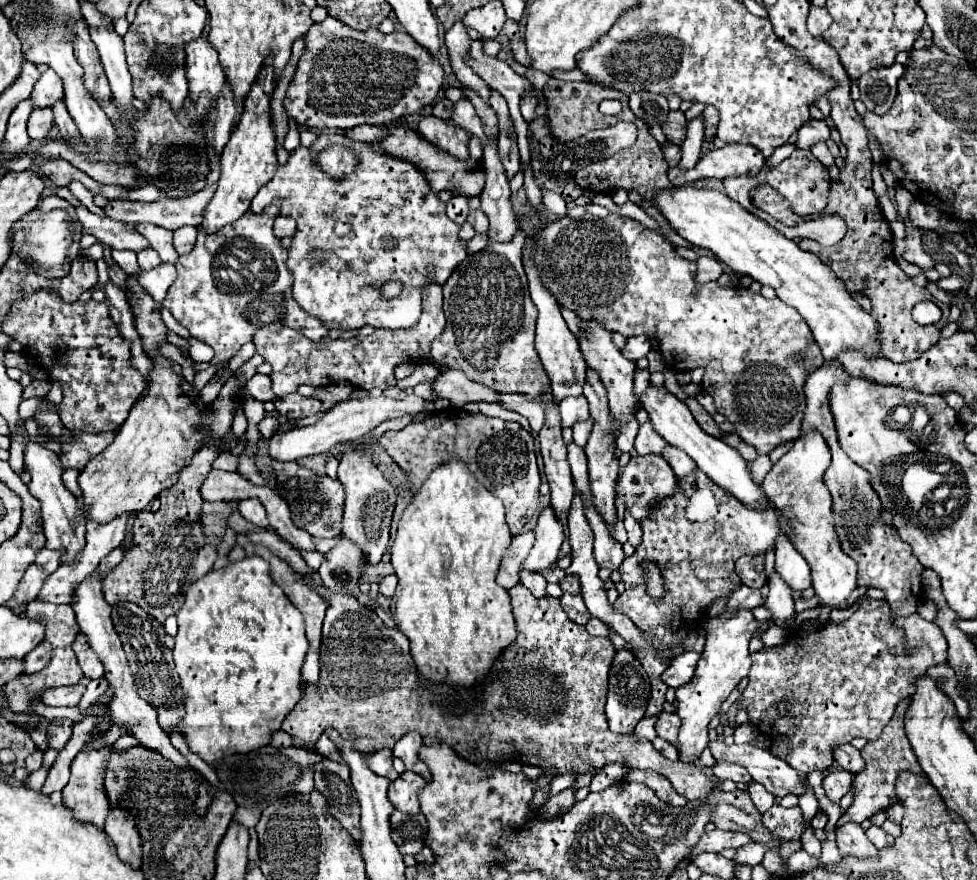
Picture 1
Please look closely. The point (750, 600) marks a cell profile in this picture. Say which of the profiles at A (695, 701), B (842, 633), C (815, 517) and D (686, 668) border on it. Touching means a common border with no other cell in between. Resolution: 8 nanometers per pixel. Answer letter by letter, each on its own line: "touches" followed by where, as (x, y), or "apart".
A: touches (738, 607)
B: apart
C: apart
D: apart

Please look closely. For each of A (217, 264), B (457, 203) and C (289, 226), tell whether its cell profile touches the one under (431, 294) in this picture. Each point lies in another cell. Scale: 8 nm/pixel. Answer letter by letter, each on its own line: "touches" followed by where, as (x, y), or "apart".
A: touches (270, 330)
B: apart
C: apart

